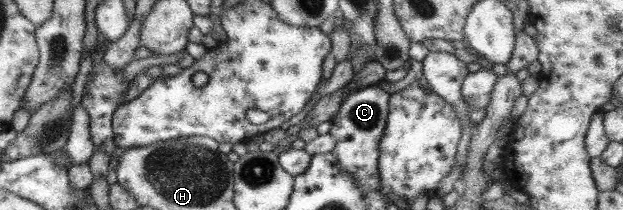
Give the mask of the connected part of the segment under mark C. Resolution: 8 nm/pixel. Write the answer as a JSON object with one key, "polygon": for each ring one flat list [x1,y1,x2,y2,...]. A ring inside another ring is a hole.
{"polygon":[[379,83,368,85,348,93,330,120,328,134,335,141,331,153,340,167,354,177,356,185,364,193,378,188,378,142,385,128,388,101,389,94,380,88]]}

